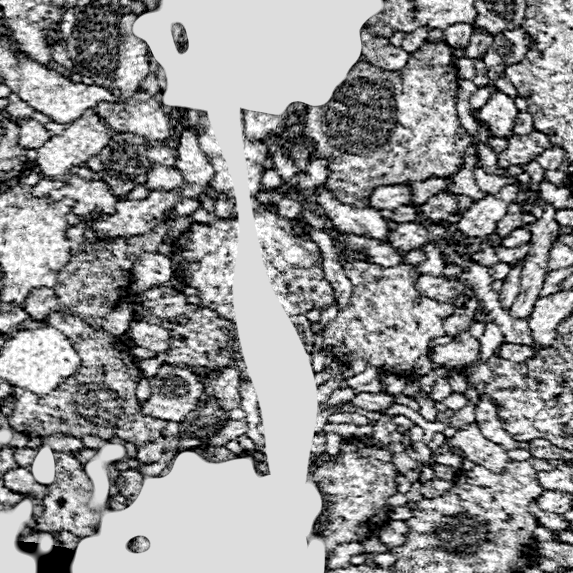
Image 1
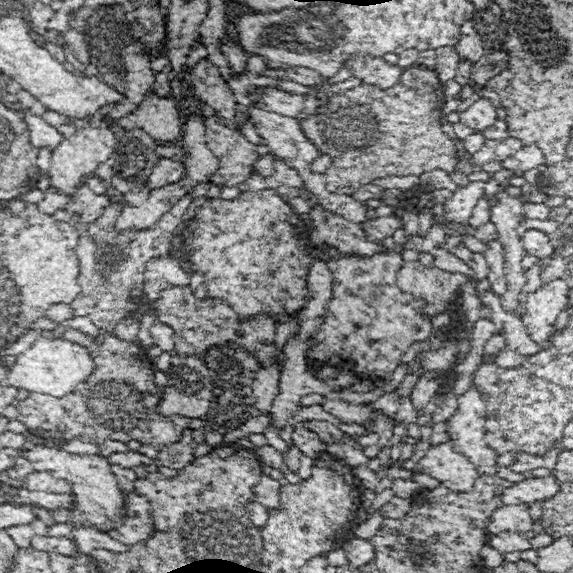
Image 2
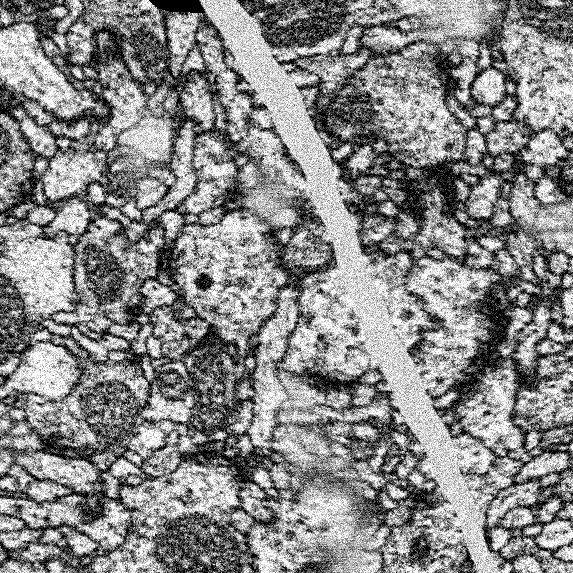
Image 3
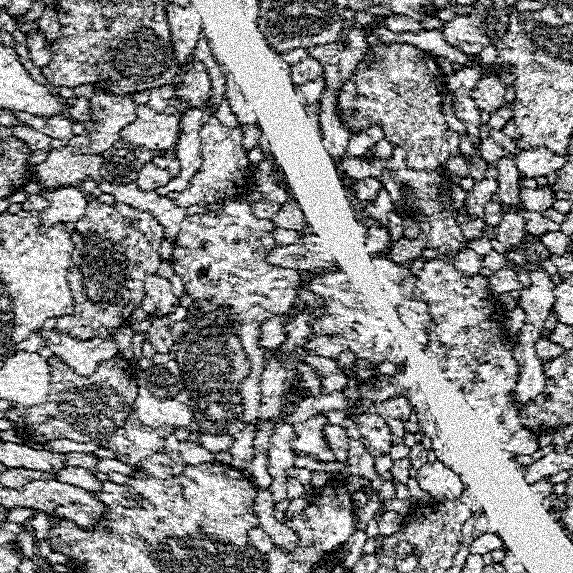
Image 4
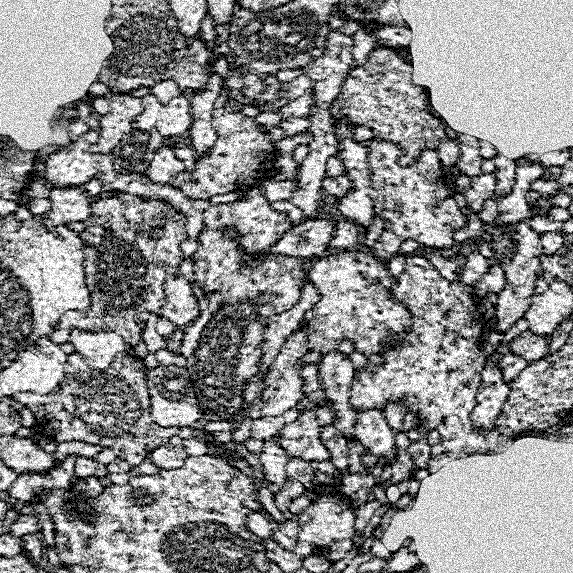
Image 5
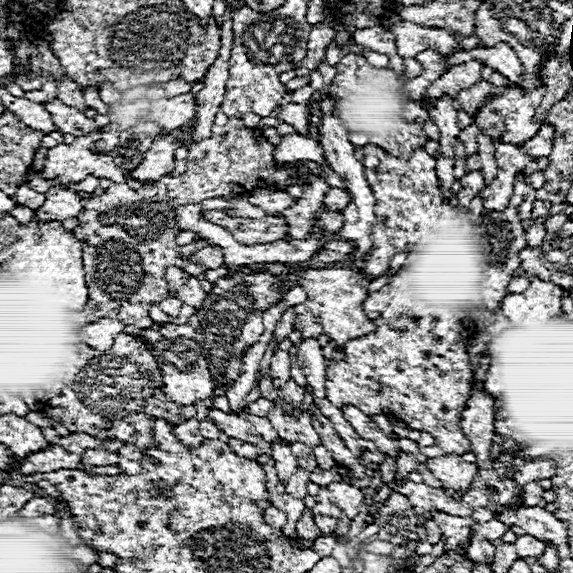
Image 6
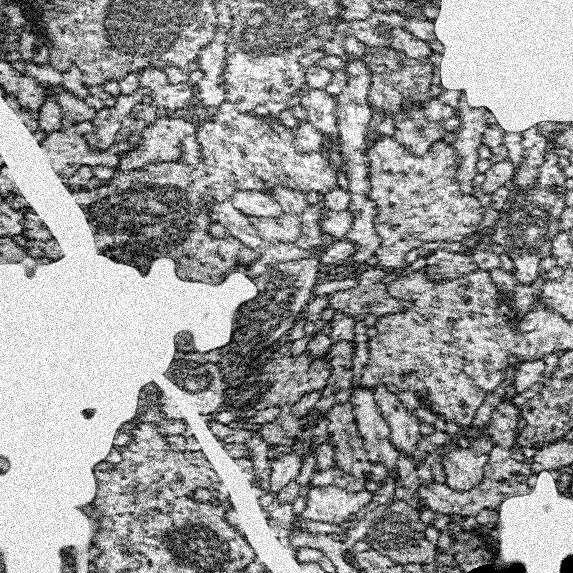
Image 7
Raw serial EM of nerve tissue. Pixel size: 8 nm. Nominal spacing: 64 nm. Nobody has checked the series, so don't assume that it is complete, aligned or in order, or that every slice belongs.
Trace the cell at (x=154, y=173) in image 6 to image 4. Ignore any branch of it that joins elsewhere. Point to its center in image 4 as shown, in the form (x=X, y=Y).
(x=150, y=179)

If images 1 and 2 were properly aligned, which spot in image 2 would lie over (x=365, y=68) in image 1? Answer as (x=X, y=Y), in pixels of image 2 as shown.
(x=353, y=89)

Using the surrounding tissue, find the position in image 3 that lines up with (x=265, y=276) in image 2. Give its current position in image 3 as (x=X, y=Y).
(x=241, y=296)

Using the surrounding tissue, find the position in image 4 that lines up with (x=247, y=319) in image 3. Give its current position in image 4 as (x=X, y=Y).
(x=260, y=308)

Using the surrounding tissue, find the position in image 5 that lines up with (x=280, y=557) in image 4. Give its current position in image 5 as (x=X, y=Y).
(x=278, y=545)

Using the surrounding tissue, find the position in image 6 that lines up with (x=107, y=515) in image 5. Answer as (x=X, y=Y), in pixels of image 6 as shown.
(x=127, y=504)

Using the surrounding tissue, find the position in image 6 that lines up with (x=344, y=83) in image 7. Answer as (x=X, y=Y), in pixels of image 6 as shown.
(x=316, y=98)

